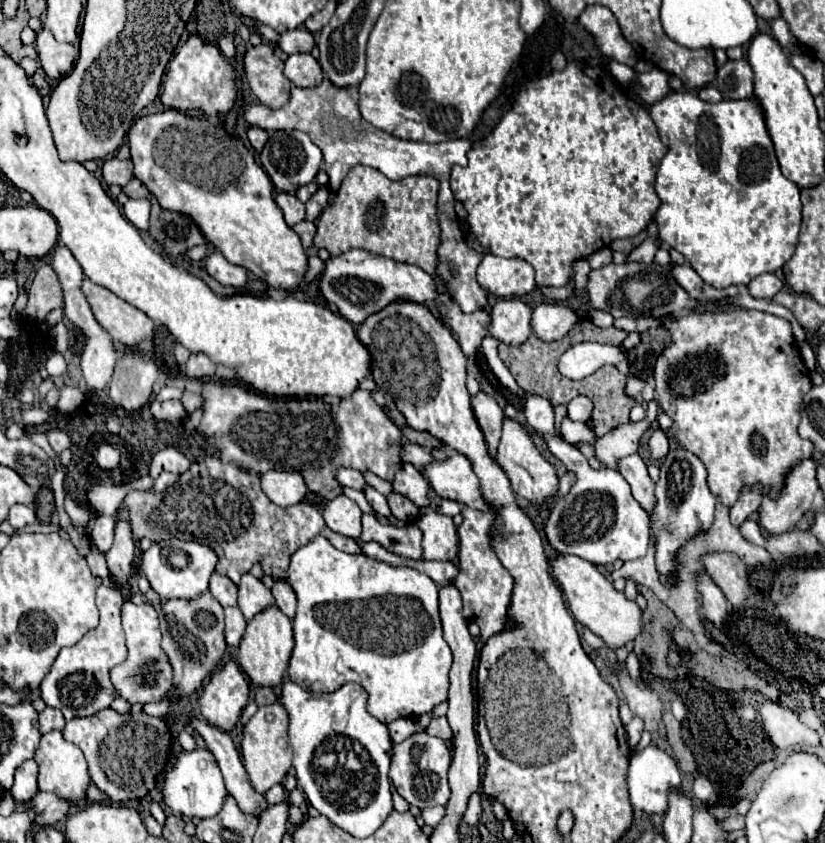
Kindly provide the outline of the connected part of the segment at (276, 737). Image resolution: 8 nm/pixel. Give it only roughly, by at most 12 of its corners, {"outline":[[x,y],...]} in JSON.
{"outline":[[259,707],[243,727],[243,765],[265,793],[293,763],[289,713]]}

